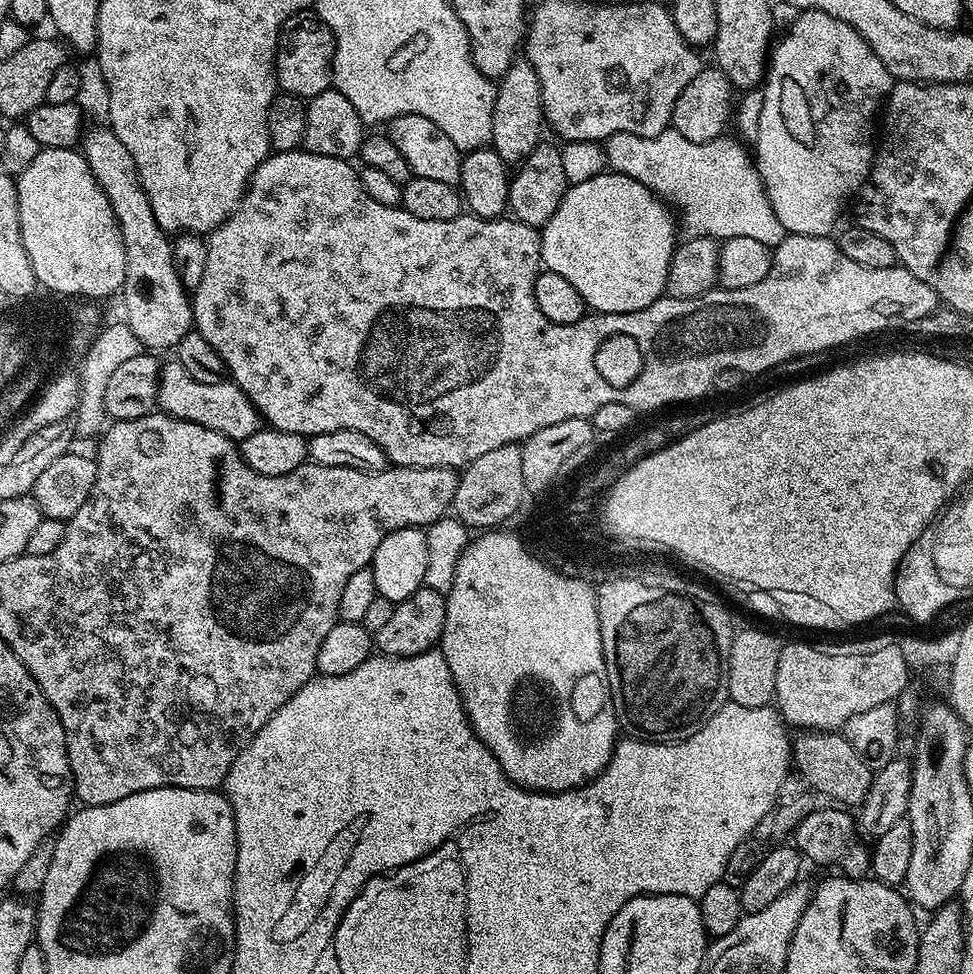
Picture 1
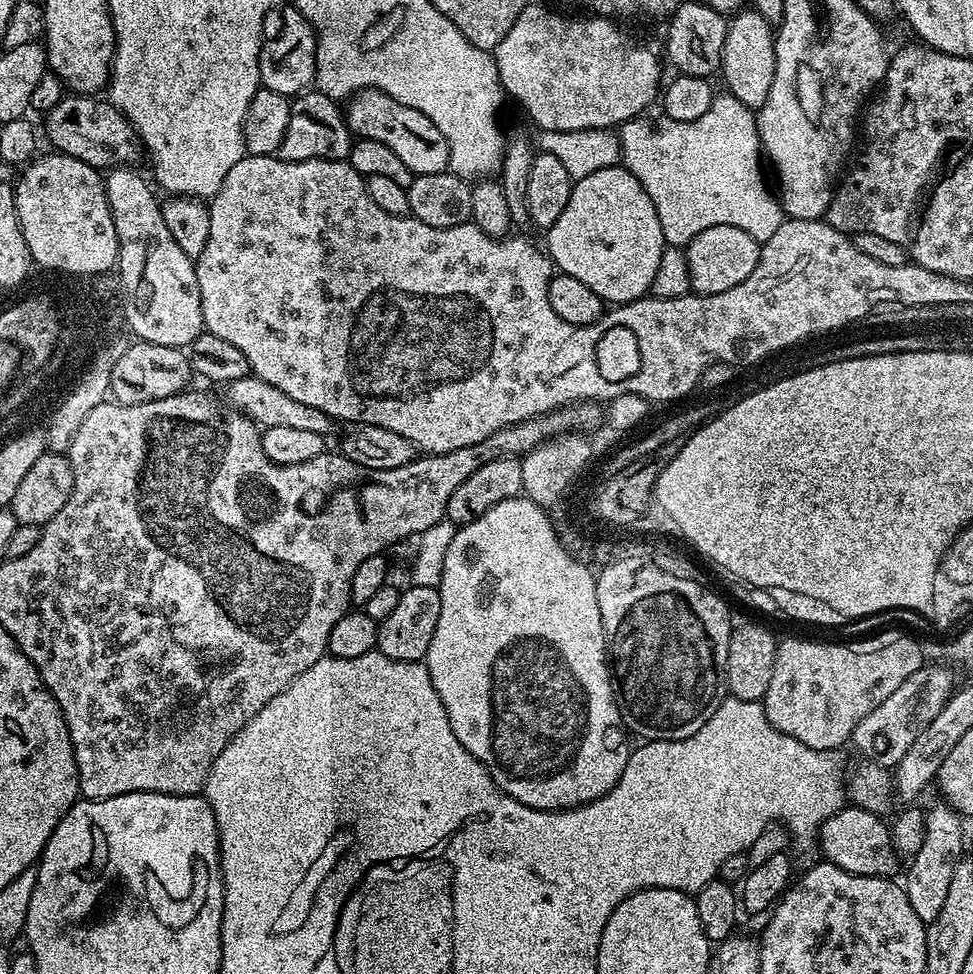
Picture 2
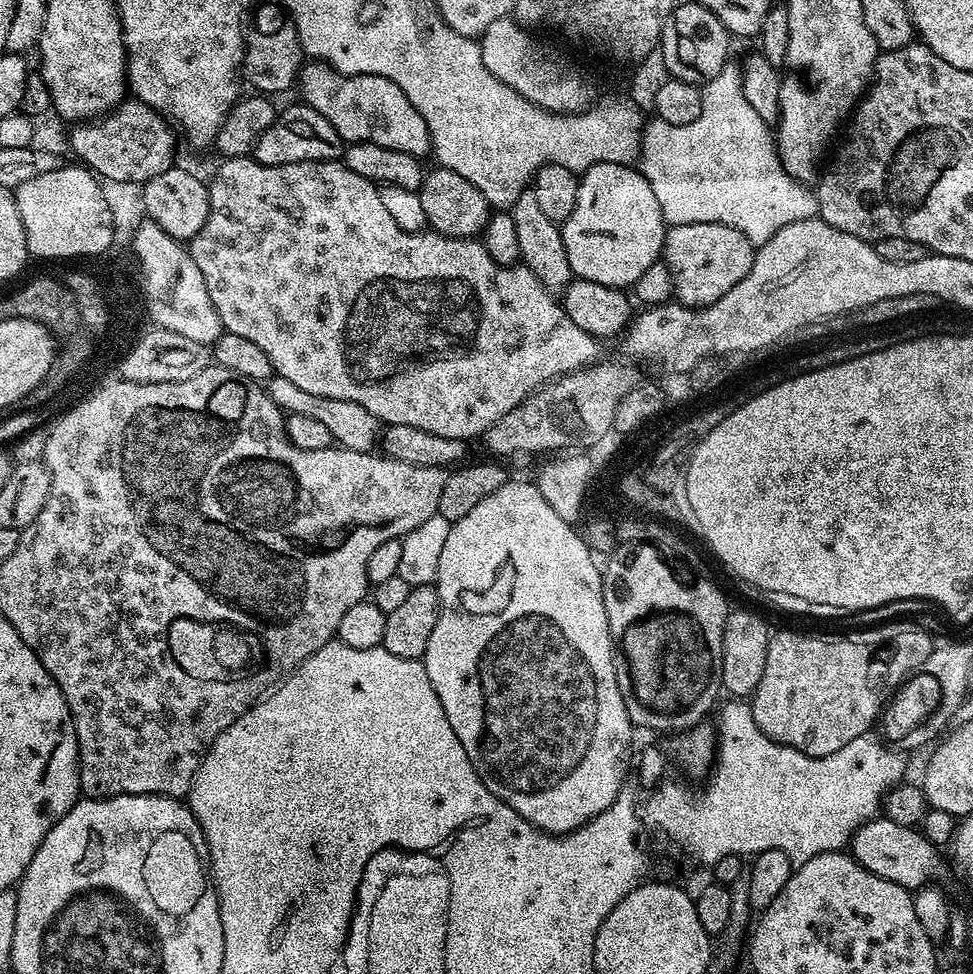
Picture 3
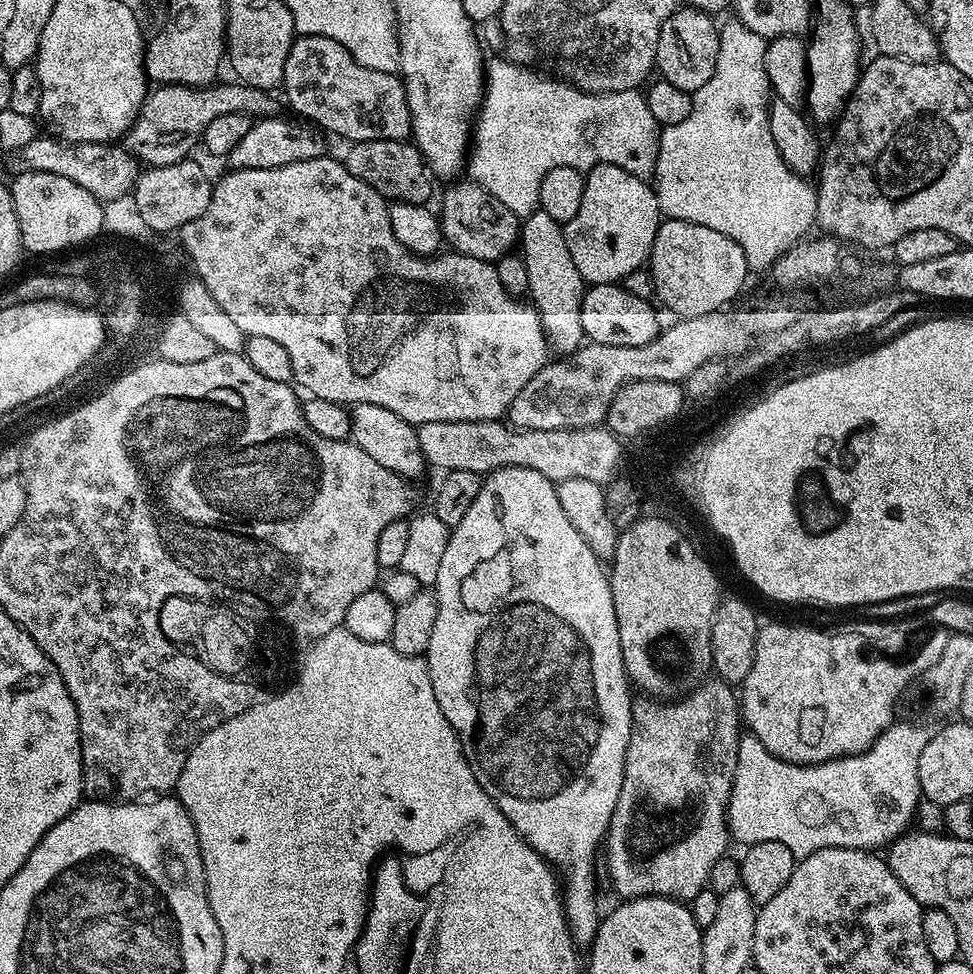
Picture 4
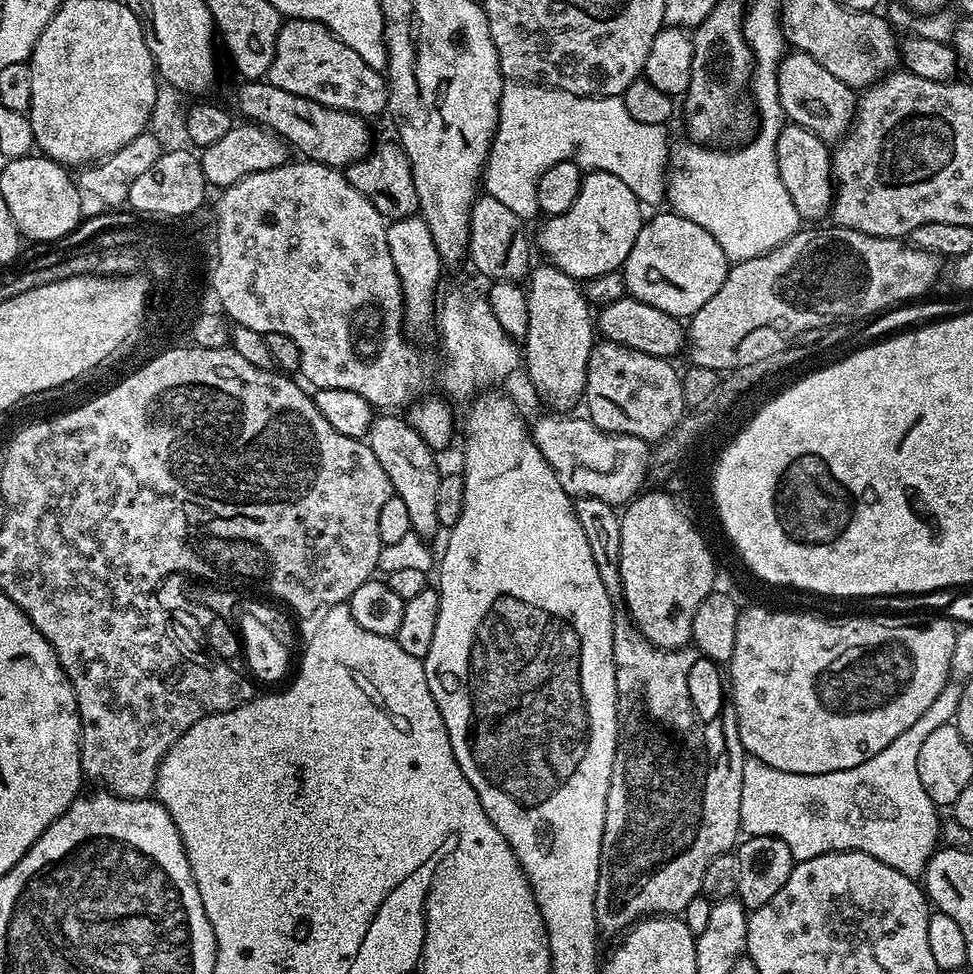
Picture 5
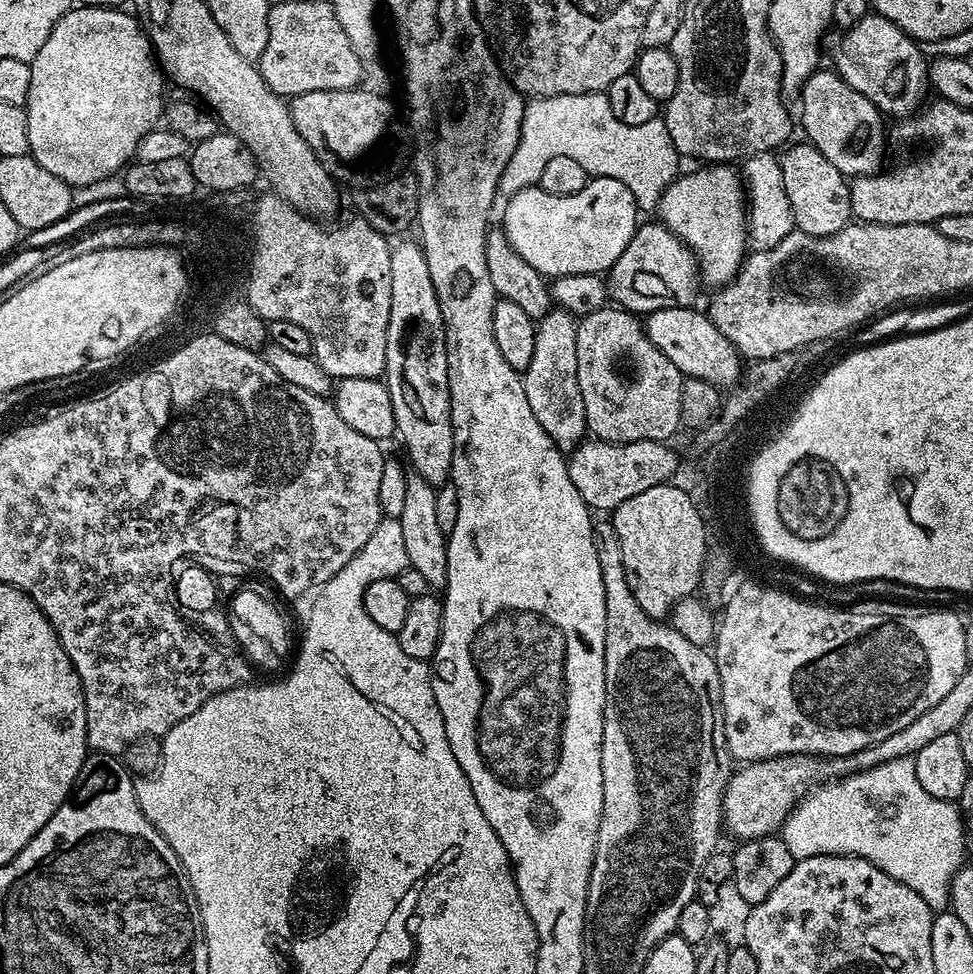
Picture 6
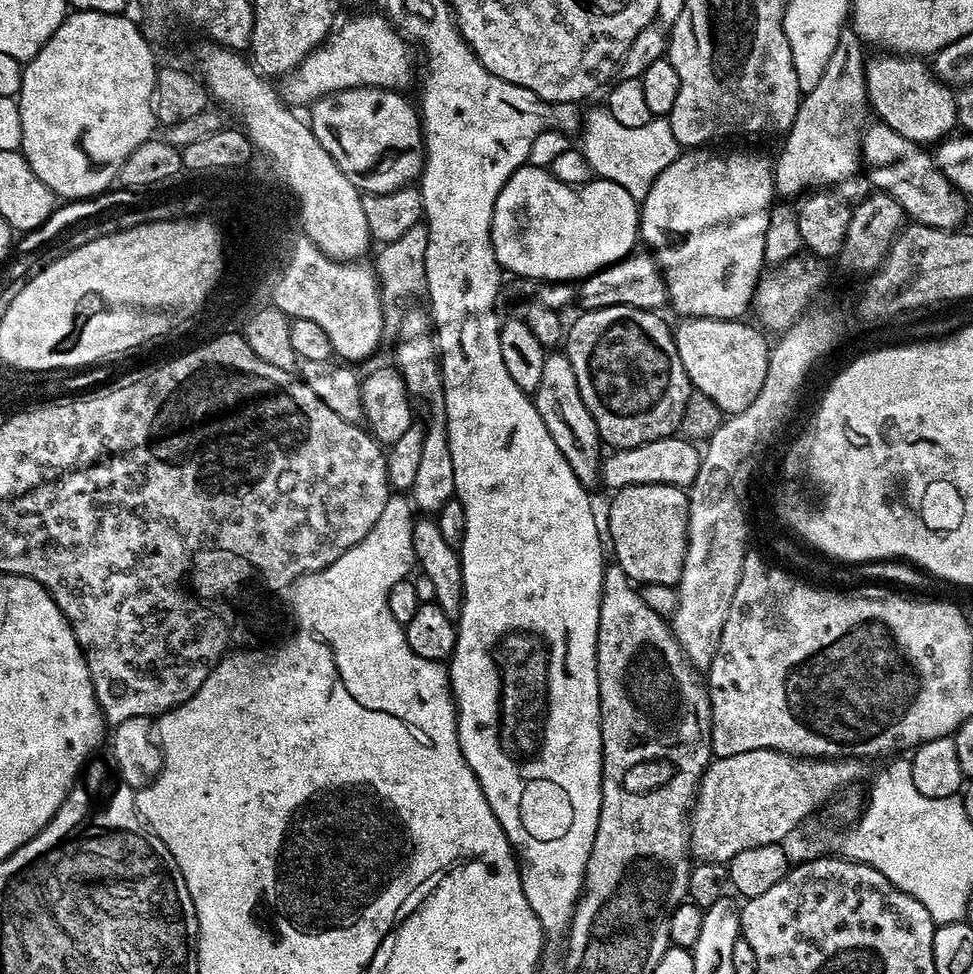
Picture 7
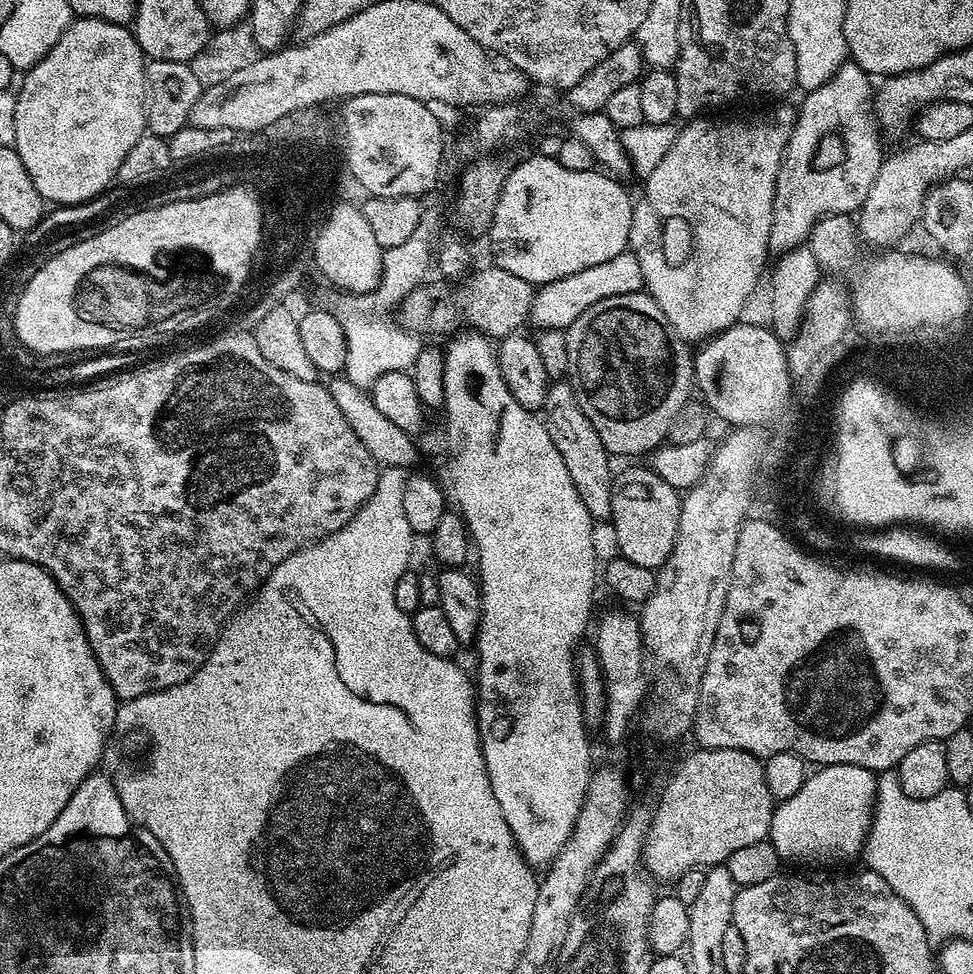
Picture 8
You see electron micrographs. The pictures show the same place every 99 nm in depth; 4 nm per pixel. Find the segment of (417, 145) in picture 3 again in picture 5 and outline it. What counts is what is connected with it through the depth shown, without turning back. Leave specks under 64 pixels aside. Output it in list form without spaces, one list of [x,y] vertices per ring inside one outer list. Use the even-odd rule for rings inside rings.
[[[285,19],[280,25],[278,42],[274,50],[274,62],[270,62],[270,70],[266,77],[267,83],[278,86],[278,90],[290,90],[290,94],[310,98],[322,106],[330,106],[334,110],[353,112],[356,116],[373,118],[385,115],[388,106],[388,82],[381,69],[366,66],[346,42],[337,40],[336,35],[326,26],[309,20]]]

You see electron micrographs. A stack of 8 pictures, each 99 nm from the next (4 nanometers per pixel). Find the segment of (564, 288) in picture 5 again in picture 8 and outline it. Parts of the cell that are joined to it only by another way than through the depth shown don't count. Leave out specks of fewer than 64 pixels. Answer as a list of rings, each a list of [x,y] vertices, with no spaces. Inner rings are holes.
[[[560,378],[549,383],[542,412],[544,425],[548,427],[554,446],[558,446],[558,454],[562,454],[562,462],[566,462],[566,471],[570,474],[570,482],[574,482],[574,490],[578,490],[578,498],[582,498],[582,506],[586,506],[593,521],[611,521],[613,461],[606,446],[602,446],[602,438],[598,438],[598,430],[594,430],[590,418],[582,414],[582,406],[578,406],[578,394],[574,394],[567,379]]]

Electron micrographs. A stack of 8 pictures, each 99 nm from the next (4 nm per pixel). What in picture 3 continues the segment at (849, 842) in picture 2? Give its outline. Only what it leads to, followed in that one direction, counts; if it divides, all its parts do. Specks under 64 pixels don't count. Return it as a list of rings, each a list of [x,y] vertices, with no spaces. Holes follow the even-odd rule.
[[[886,818],[868,820],[855,832],[850,841],[850,854],[870,874],[878,874],[898,886],[915,890],[923,888],[940,868],[937,845],[930,843],[923,831],[898,826]]]

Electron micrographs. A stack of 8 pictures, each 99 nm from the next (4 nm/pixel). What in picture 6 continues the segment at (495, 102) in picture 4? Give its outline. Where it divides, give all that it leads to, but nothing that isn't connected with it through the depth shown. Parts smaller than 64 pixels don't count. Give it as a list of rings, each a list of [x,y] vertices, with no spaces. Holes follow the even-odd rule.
[[[603,92],[562,94],[529,99],[524,105],[524,122],[516,153],[506,164],[506,170],[502,172],[499,195],[507,198],[539,185],[542,170],[554,158],[574,158],[574,162],[580,163],[582,170],[586,170],[589,177],[605,176],[622,182],[622,186],[626,186],[630,194],[634,194],[637,209],[641,213],[655,213],[659,209],[662,194],[676,179],[681,171],[680,163],[682,163],[682,157],[677,152],[674,142],[670,142],[670,130],[666,130],[663,119],[642,122],[642,126],[626,126],[626,122],[618,122],[618,118],[614,116],[614,110],[610,110],[608,97]]]

